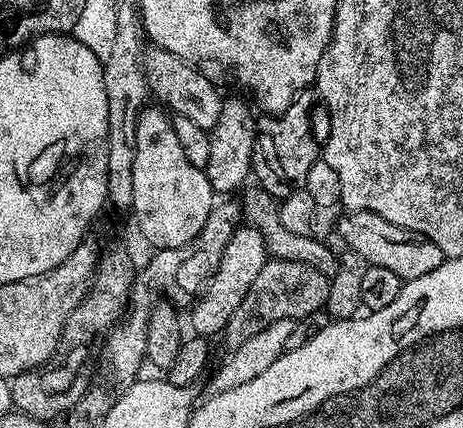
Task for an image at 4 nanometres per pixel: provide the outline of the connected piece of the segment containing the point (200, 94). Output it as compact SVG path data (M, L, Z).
M154 46L146 49L143 69L147 75L150 95L154 98L156 96L160 100L156 100L160 105L166 106L175 116L189 118L189 122L201 128L210 130L217 126L217 120L221 118L224 97L219 96L218 90L215 89L218 88L216 81L210 80L204 72L200 72L188 60L182 60L177 54Z

